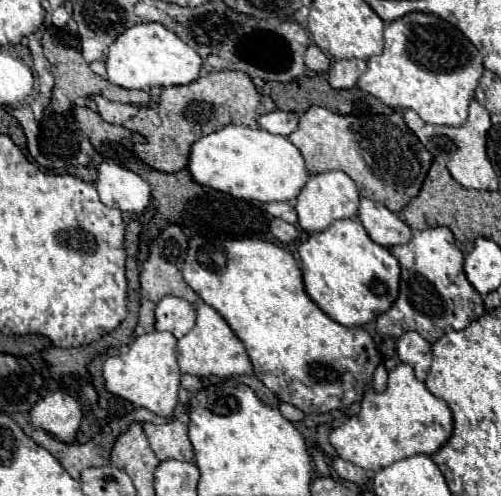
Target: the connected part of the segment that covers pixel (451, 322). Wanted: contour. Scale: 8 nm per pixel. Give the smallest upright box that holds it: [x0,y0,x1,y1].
[375,226,485,342]

